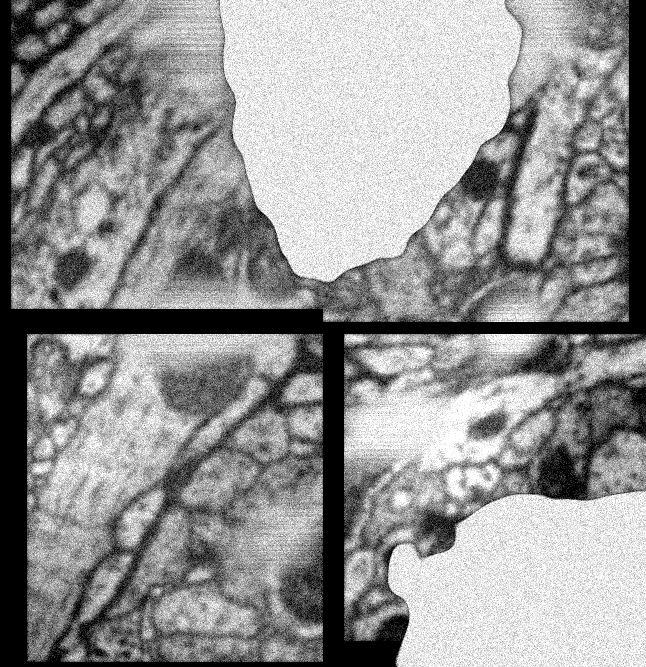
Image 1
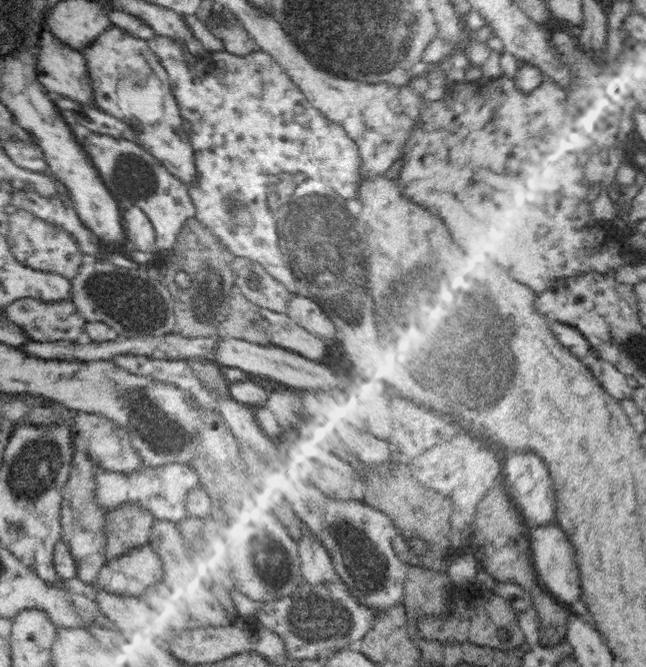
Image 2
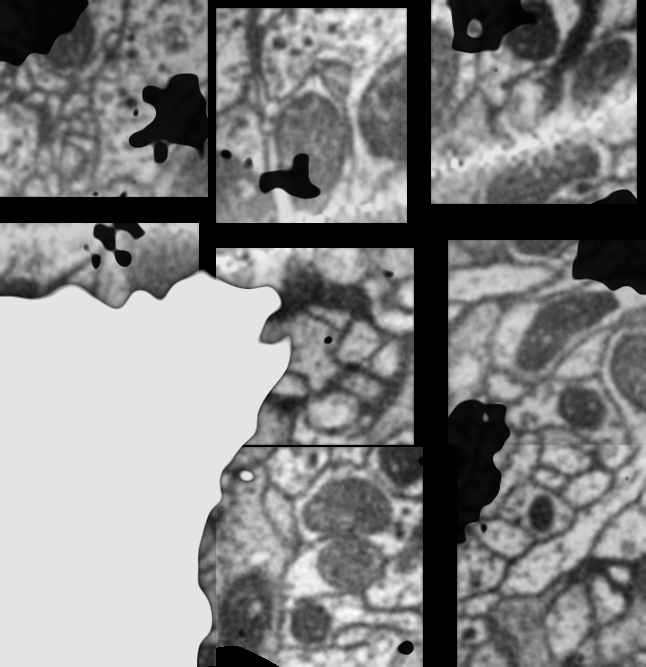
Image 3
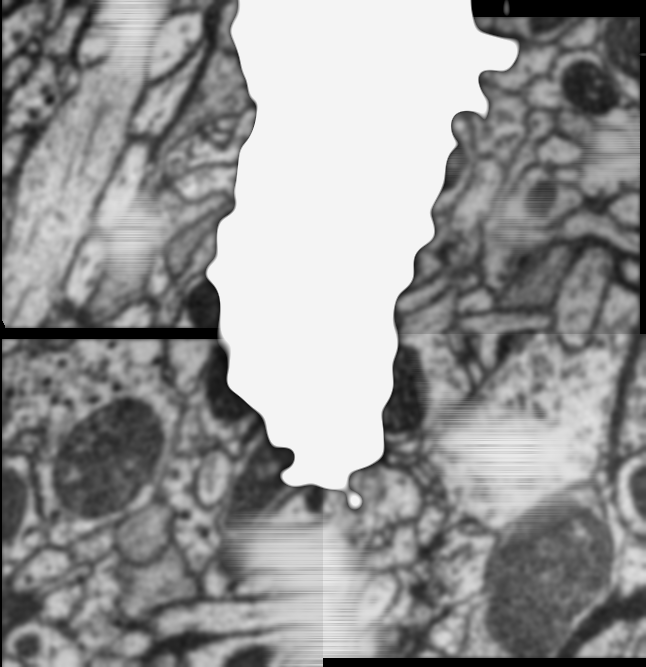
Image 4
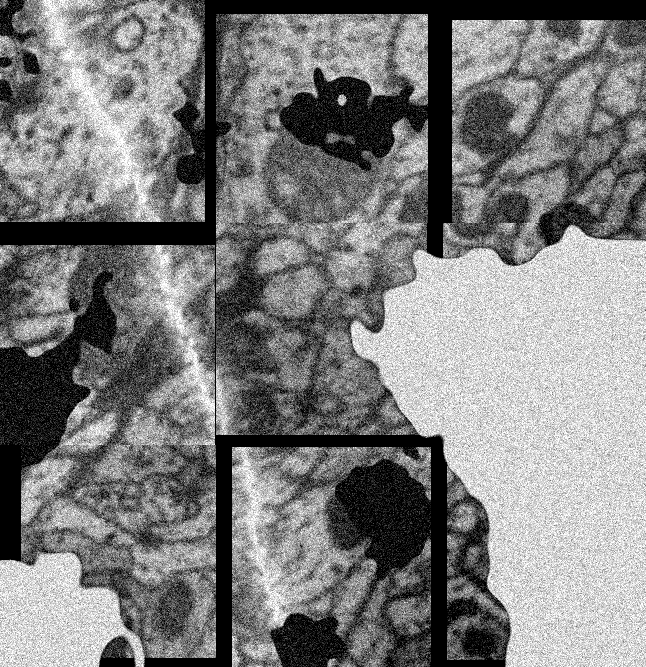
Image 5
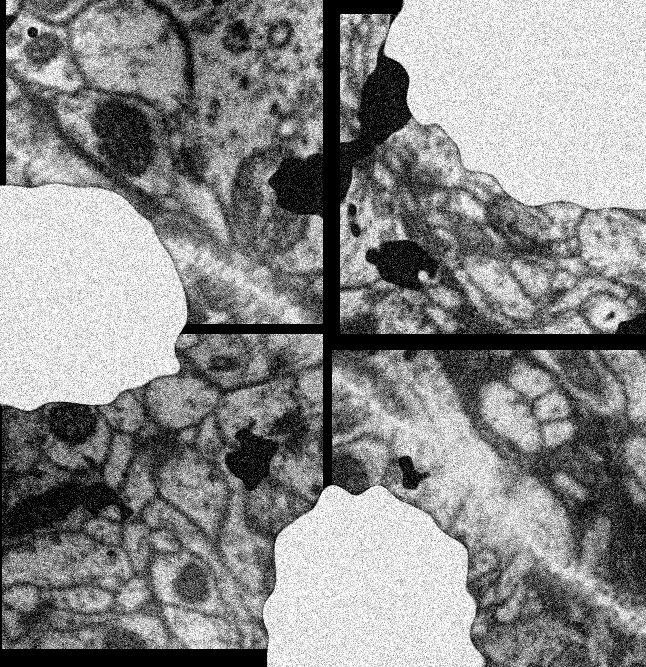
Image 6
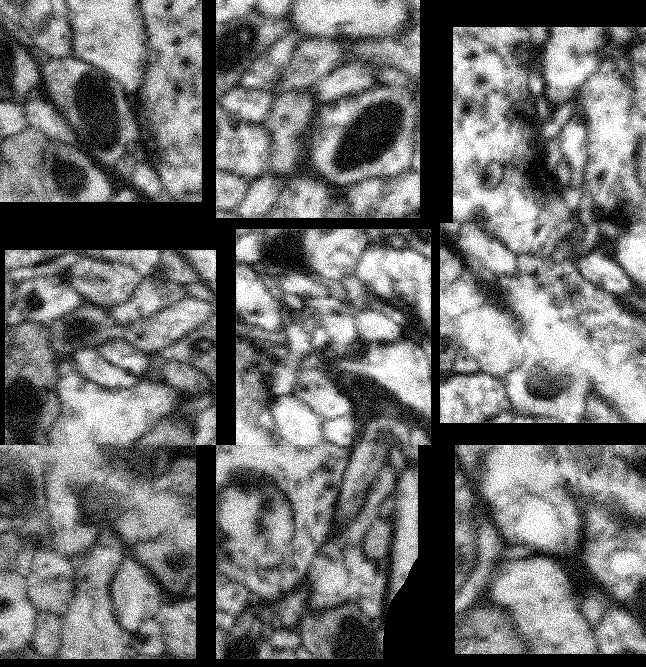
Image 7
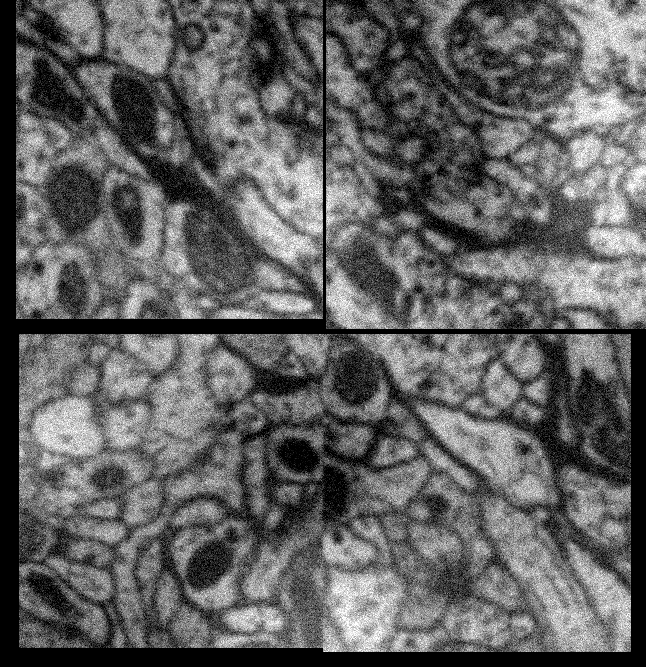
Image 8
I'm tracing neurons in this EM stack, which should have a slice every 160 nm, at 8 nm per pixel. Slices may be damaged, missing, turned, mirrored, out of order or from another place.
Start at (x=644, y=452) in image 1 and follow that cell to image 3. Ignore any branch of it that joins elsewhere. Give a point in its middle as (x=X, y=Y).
(x=641, y=367)

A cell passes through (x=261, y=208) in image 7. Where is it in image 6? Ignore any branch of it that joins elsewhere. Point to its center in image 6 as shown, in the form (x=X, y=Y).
(x=136, y=592)

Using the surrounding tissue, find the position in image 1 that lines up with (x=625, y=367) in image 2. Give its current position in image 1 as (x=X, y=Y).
(x=45, y=422)

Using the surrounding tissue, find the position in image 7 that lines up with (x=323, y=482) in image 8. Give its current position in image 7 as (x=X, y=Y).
(x=81, y=319)

